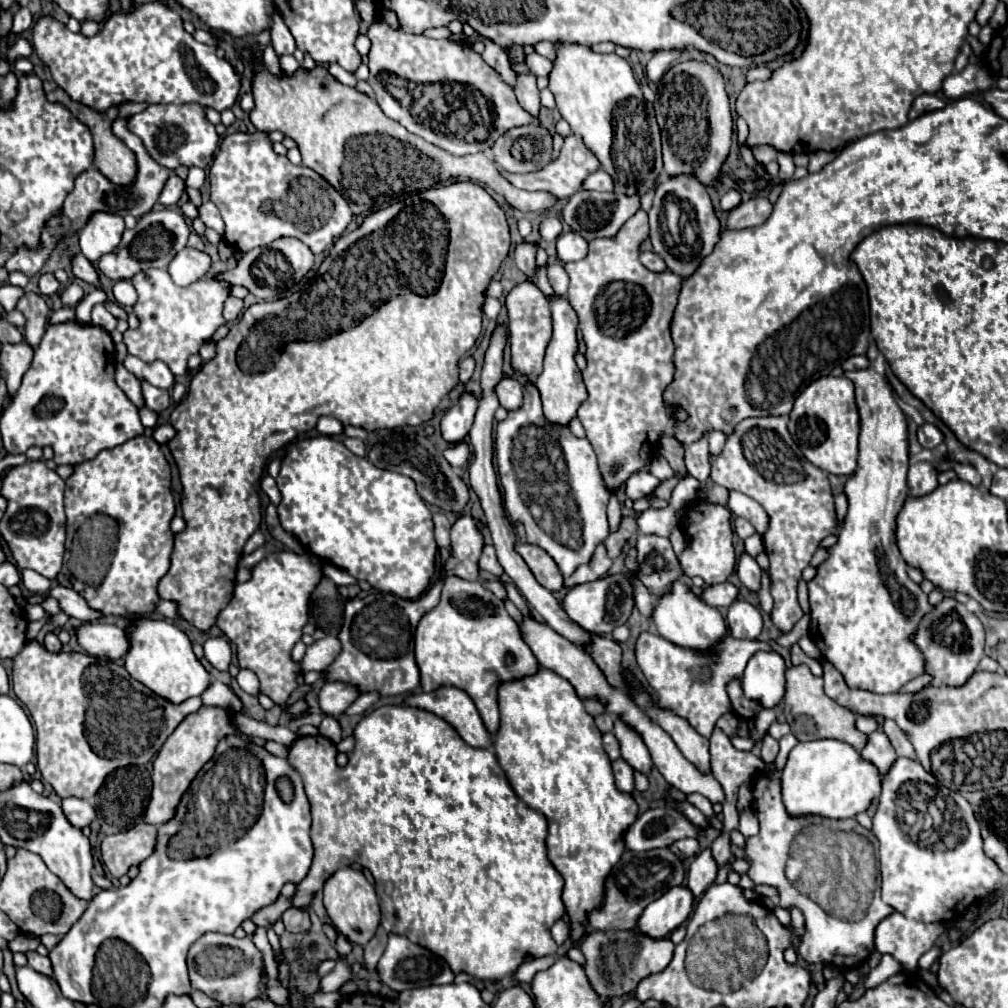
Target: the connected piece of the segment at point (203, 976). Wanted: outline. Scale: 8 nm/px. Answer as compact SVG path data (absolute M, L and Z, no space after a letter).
M209 932L203 934L191 948L187 956L187 966L189 966L189 978L191 978L191 988L201 990L207 996L219 1000L221 1004L245 1004L245 984L247 992L261 992L265 990L267 996L271 996L273 988L263 986L263 956L253 944L251 938L235 938L219 932Z

